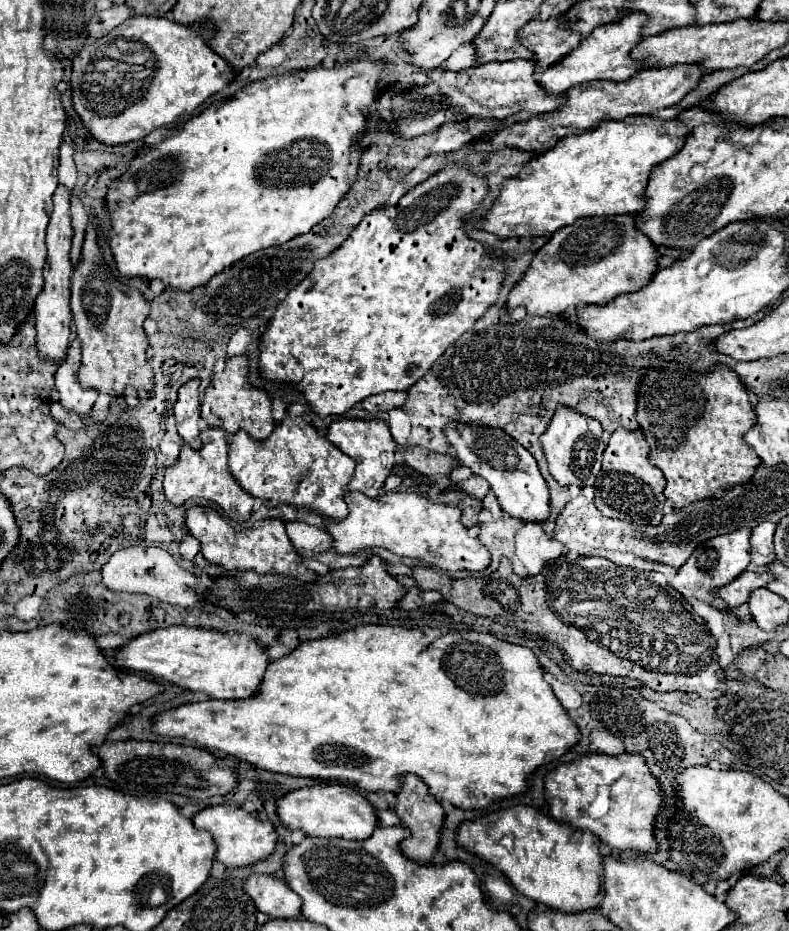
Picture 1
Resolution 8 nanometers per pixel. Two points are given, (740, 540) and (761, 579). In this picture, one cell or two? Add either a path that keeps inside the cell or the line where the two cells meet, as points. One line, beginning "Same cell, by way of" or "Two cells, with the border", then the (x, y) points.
Two cells, with the border (731, 610), (728, 608), (726, 601), (723, 601), (717, 595), (717, 591), (722, 586), (739, 578), (742, 572), (751, 567)

